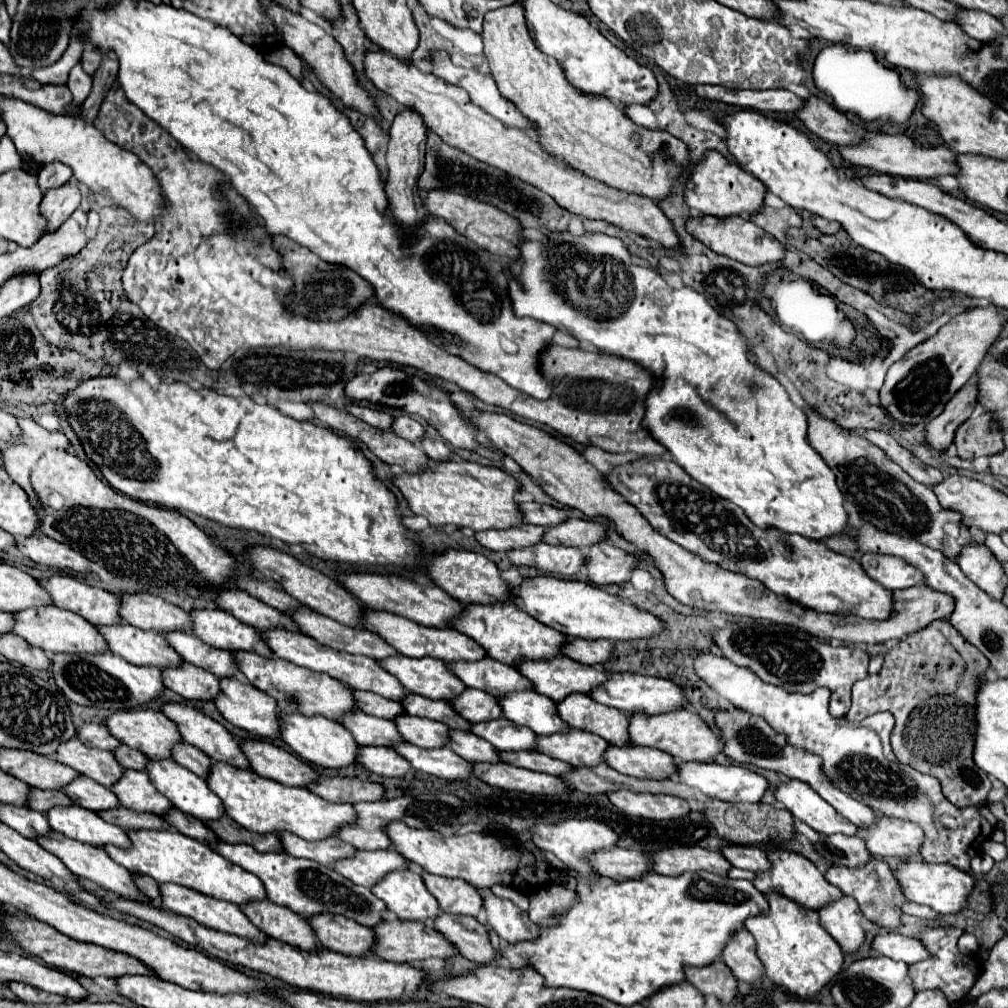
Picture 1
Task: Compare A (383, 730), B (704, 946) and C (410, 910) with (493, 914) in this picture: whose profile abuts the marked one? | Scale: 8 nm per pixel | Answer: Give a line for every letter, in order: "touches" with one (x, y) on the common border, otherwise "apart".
A: apart
B: touches (525, 940)
C: apart

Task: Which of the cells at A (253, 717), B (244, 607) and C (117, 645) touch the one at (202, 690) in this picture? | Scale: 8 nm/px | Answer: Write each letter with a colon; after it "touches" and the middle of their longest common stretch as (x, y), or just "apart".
A: touches (218, 689)
B: apart
C: touches (172, 665)

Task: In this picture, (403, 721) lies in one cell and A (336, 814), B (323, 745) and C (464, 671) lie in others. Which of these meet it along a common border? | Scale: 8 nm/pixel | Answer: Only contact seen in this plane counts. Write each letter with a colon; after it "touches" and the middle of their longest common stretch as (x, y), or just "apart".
A: apart
B: apart
C: apart

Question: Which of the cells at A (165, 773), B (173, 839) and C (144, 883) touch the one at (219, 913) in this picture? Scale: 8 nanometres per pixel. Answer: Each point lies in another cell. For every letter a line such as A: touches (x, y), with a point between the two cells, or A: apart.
A: apart
B: touches (200, 893)
C: touches (158, 894)

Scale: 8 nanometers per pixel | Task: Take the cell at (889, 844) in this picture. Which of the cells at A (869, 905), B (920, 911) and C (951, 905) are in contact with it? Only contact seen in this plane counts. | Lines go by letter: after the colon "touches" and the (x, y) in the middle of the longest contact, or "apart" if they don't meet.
A: touches (878, 857)
B: apart
C: touches (907, 859)

